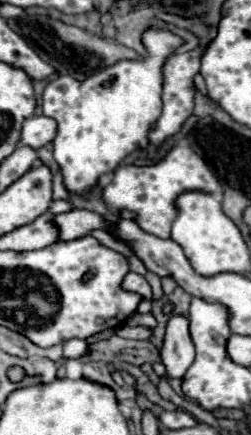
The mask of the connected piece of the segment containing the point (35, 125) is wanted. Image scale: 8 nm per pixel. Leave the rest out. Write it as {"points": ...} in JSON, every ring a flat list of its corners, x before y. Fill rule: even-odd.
{"points":[[31,116,23,122,21,144,39,150,47,142,51,142,57,134,57,122,49,116]]}

